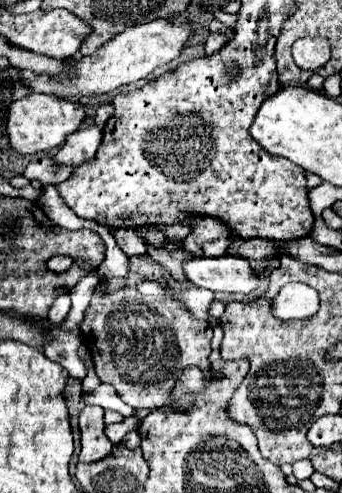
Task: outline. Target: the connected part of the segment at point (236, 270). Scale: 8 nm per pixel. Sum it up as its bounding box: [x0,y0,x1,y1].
[183,255,259,295]

